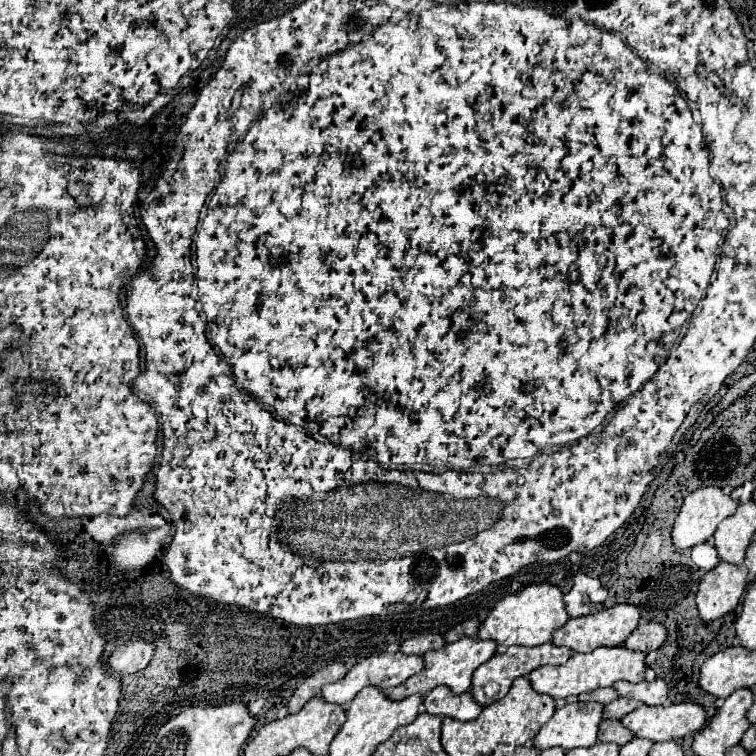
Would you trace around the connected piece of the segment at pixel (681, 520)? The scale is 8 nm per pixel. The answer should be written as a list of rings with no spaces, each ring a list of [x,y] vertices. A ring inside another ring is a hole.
[[[720,486],[700,488],[684,498],[672,528],[672,542],[676,548],[692,548],[714,536],[720,520],[734,514],[738,500],[724,494]]]

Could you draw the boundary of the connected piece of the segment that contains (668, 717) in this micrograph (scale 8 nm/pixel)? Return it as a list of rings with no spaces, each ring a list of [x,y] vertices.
[[[680,702],[670,706],[642,706],[622,718],[622,724],[638,738],[652,742],[680,740],[706,726],[708,712],[696,702]]]

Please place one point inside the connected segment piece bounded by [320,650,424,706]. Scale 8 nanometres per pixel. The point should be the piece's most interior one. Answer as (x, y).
(388, 669)

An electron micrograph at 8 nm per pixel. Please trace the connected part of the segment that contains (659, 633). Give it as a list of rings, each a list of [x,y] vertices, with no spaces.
[[[642,622],[634,632],[632,636],[624,642],[626,648],[630,650],[640,650],[640,652],[652,652],[652,650],[658,650],[664,640],[666,640],[666,628],[664,624],[660,622]]]

